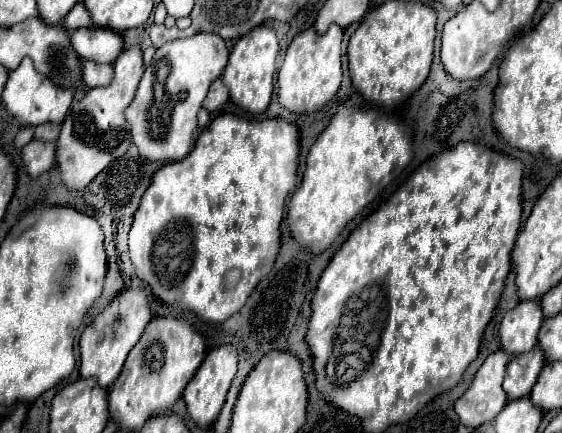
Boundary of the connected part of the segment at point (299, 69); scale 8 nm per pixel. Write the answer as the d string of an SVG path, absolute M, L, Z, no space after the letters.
M330 25L328 33L324 35L318 35L310 27L294 37L278 71L278 101L286 111L312 113L322 109L328 101L336 97L342 83L340 43L342 43L342 29L338 25Z

